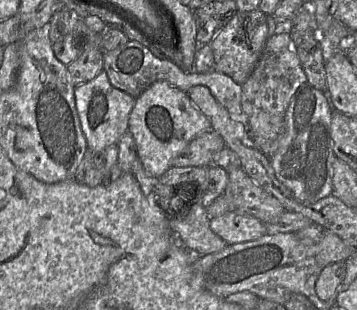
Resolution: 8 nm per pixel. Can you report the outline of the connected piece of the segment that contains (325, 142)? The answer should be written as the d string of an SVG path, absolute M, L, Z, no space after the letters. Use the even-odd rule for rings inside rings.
M308 82L293 95L284 119L284 132L270 159L277 179L304 204L315 203L333 192L332 174L335 155L330 134L331 114L323 92Z

